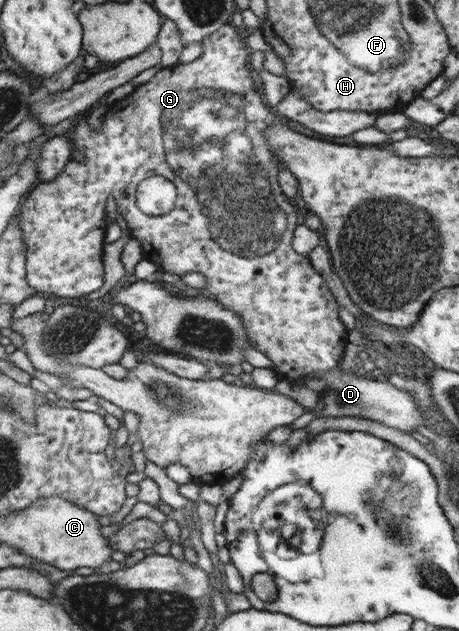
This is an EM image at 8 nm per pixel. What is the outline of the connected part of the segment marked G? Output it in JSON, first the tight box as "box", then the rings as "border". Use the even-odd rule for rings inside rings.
{"box":[19,24,346,382],"border":[[[233,24],[221,25],[215,32],[200,40],[202,51],[199,58],[187,64],[177,63],[171,67],[160,68],[146,83],[138,85],[130,93],[121,97],[119,102],[109,106],[105,120],[102,121],[102,126],[97,131],[89,129],[87,119],[82,119],[80,116],[77,118],[74,123],[76,131],[73,135],[73,142],[77,152],[81,152],[85,156],[83,164],[72,159],[63,169],[59,178],[49,182],[39,182],[22,204],[22,219],[19,226],[23,232],[23,242],[27,244],[27,280],[35,291],[51,293],[57,297],[71,298],[75,301],[103,288],[106,285],[106,266],[103,263],[103,244],[105,244],[105,228],[107,228],[105,208],[107,208],[109,196],[113,196],[119,206],[120,213],[128,224],[129,231],[140,242],[144,253],[150,261],[155,262],[157,268],[163,272],[177,274],[179,277],[186,272],[202,273],[207,281],[207,286],[204,289],[213,296],[214,301],[221,303],[227,310],[232,310],[233,313],[240,316],[248,341],[257,352],[263,354],[271,362],[271,371],[277,380],[285,378],[288,382],[310,381],[316,378],[320,372],[333,370],[335,366],[340,365],[339,360],[343,357],[346,329],[338,317],[338,304],[334,300],[333,292],[326,286],[321,274],[311,267],[306,256],[301,256],[291,249],[293,232],[298,229],[299,222],[303,222],[303,218],[299,218],[299,206],[295,204],[295,201],[282,193],[281,187],[278,185],[277,166],[280,163],[279,159],[275,158],[266,139],[263,138],[264,130],[270,124],[280,122],[275,119],[275,110],[271,110],[271,105],[268,105],[267,98],[264,97],[256,70],[251,68],[252,50],[251,46],[248,46],[243,39],[245,34],[244,30],[236,28]],[[151,175],[161,175],[165,180],[170,180],[178,192],[174,207],[165,215],[147,215],[138,207],[136,198],[138,186],[146,178],[151,178]]]}

